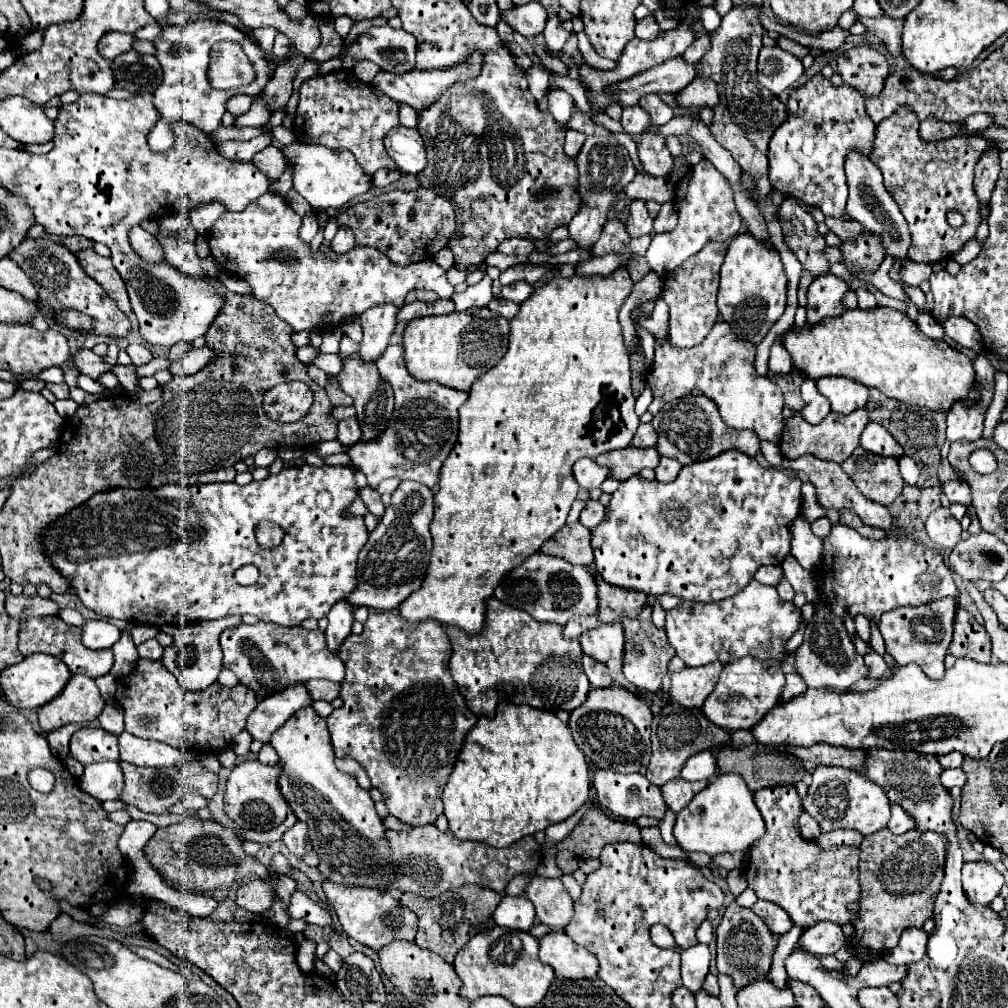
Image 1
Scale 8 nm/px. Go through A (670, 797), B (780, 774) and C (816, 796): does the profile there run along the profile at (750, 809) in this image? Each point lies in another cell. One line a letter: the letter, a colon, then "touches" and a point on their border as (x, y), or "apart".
A: touches (692, 797)
B: touches (741, 777)
C: apart

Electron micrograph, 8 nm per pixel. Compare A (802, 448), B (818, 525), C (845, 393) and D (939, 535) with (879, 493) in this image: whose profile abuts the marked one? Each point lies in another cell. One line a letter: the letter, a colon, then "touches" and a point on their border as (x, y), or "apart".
A: touches (851, 454)
B: apart
C: apart
D: apart

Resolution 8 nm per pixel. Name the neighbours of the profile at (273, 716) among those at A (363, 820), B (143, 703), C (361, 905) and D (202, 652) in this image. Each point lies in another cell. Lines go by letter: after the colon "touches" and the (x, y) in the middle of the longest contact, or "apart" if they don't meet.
A: touches (288, 719)
B: touches (249, 714)
C: apart
D: apart

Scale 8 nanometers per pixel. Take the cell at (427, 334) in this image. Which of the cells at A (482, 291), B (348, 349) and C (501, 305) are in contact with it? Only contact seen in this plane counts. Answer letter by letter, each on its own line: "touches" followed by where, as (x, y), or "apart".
A: touches (470, 308)
B: apart
C: touches (497, 313)

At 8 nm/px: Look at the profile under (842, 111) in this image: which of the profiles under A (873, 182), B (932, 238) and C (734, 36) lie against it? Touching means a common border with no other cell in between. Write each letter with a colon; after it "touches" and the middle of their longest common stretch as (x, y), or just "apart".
A: touches (846, 178)
B: touches (873, 140)
C: touches (768, 145)

